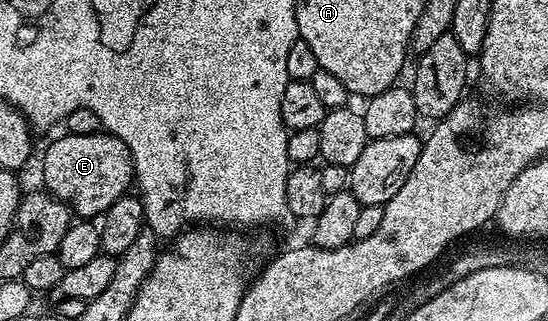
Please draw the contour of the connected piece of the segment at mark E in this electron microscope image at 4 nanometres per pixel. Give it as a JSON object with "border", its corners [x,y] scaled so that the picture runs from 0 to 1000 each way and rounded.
{"border":[[[119,414],[113,424],[113,433],[100,436],[84,464],[82,486],[75,495],[75,545],[82,555],[80,592],[99,607],[108,626],[120,632],[135,673],[155,688],[175,685],[190,673],[192,654],[210,639],[210,626],[217,626],[217,614],[224,614],[245,579],[243,480],[232,464],[232,452],[224,452],[224,439],[217,439],[217,427],[197,414],[175,421]]]}

